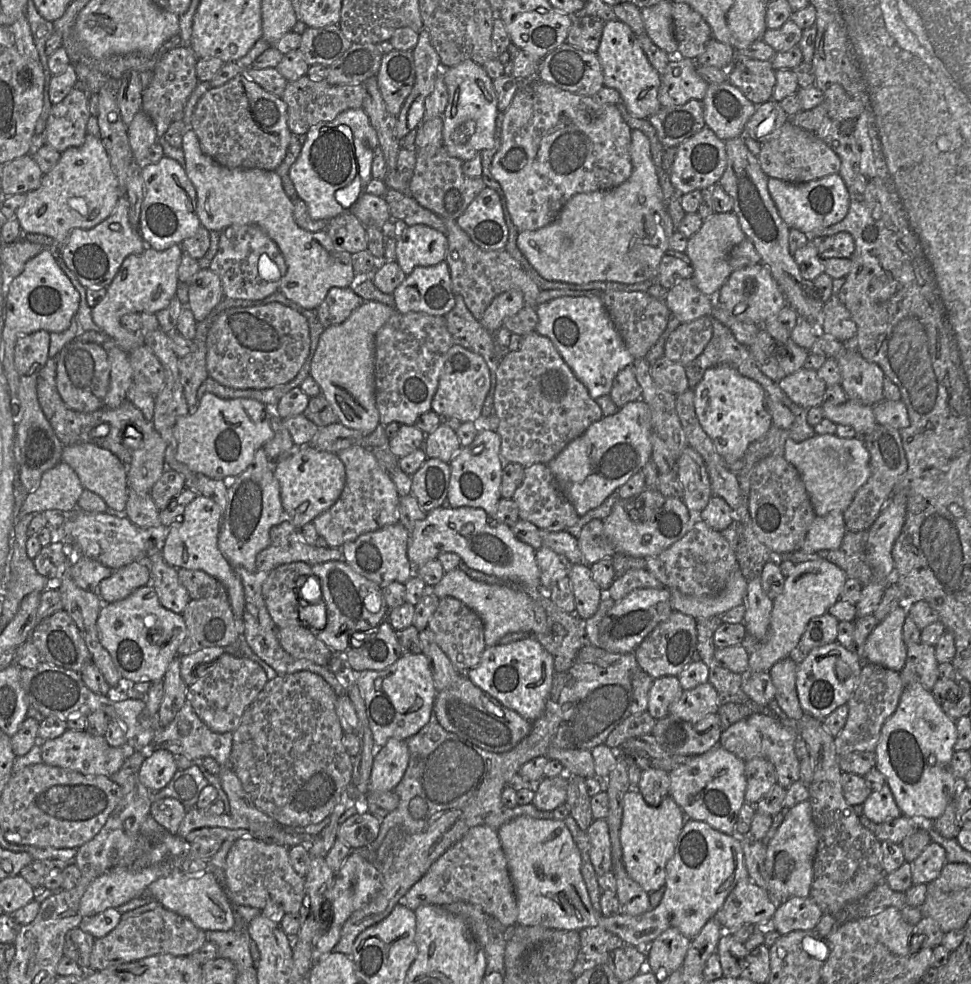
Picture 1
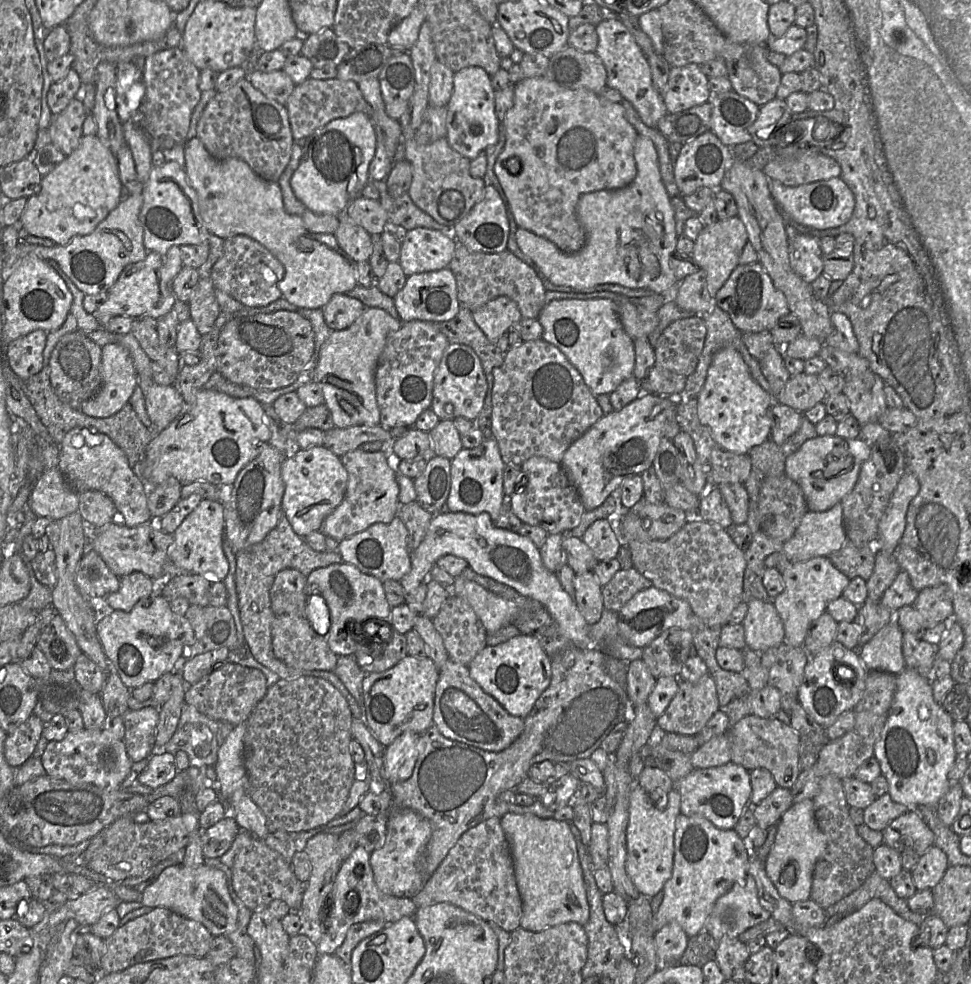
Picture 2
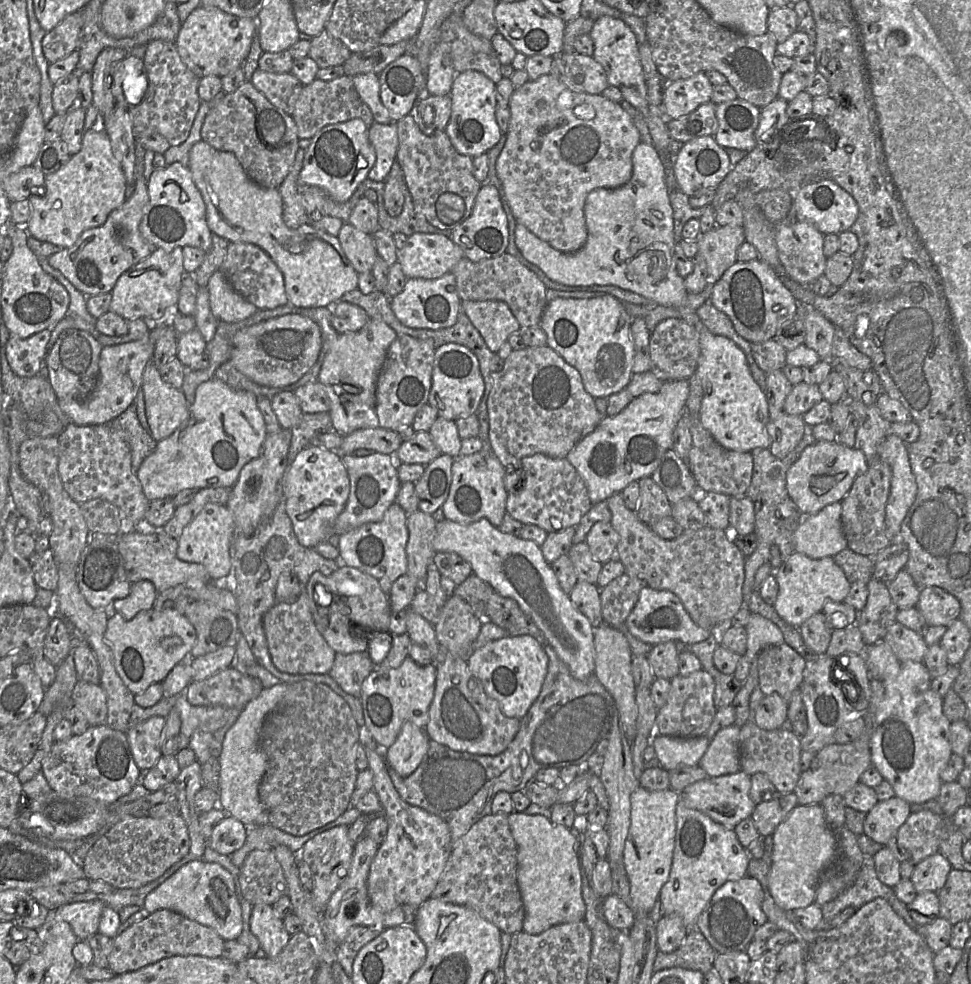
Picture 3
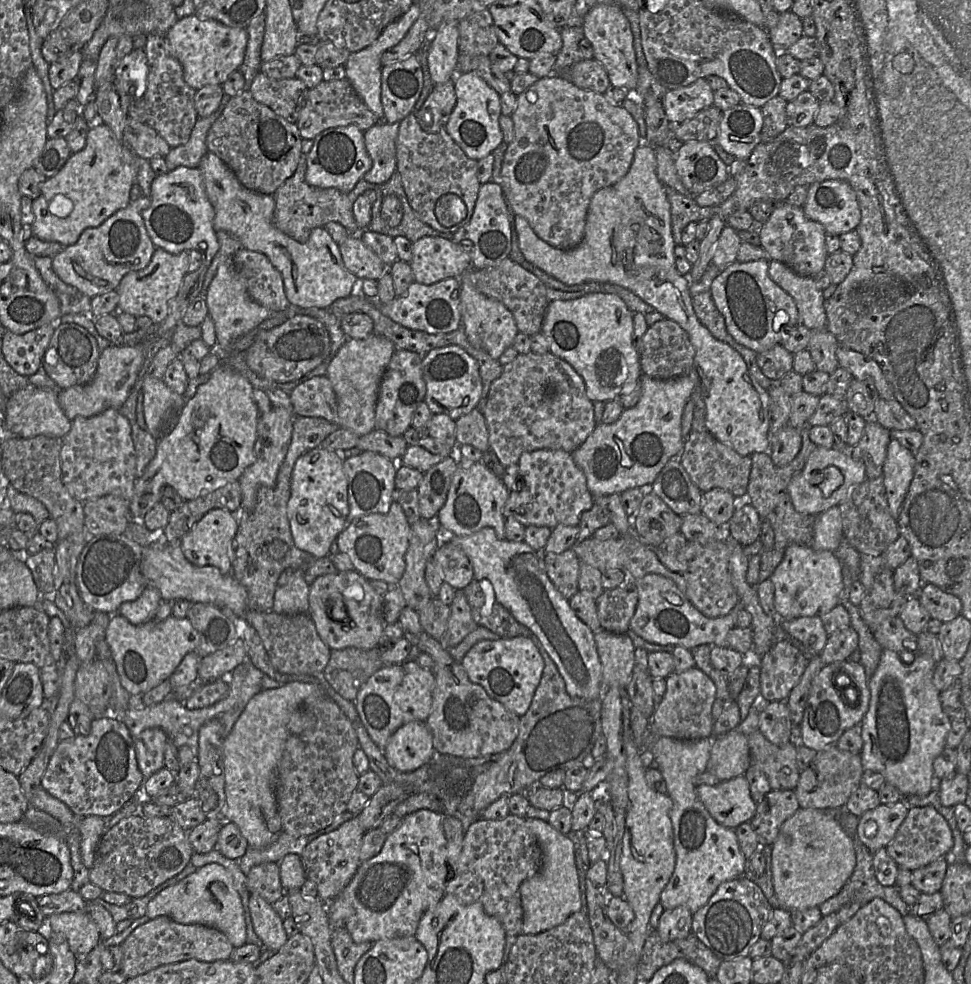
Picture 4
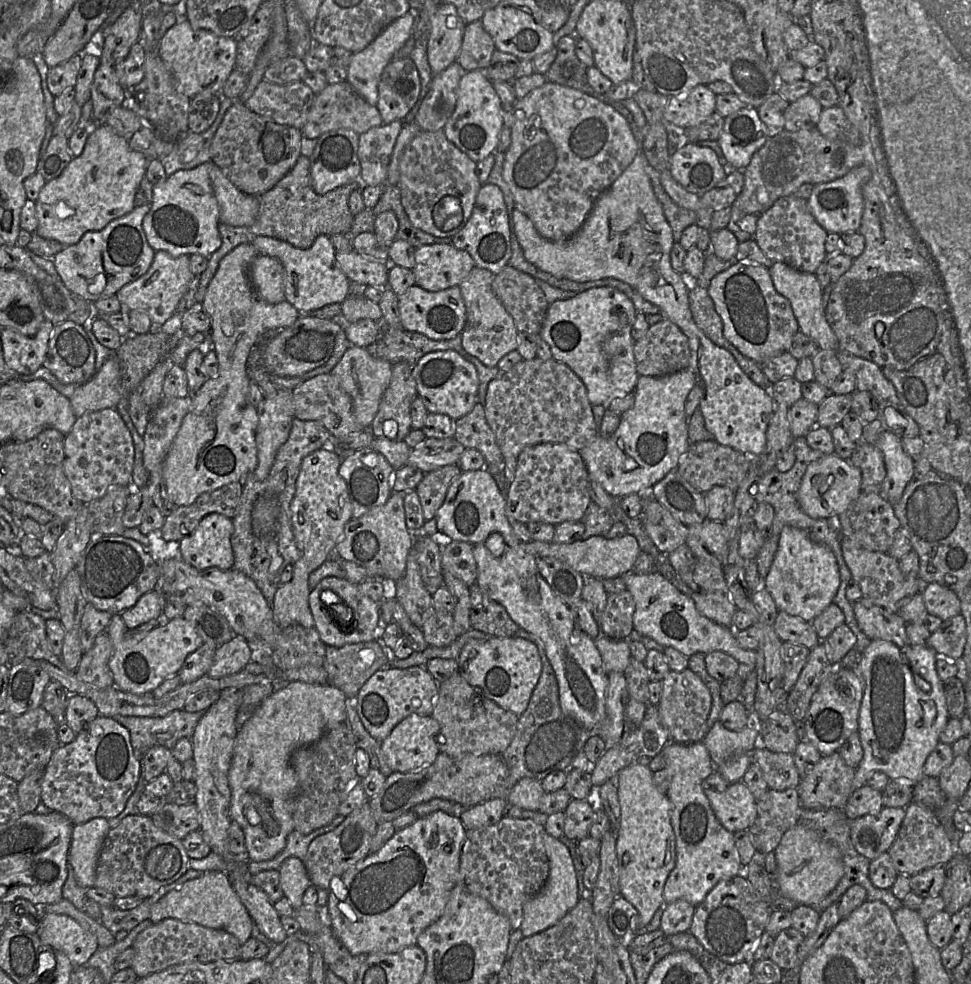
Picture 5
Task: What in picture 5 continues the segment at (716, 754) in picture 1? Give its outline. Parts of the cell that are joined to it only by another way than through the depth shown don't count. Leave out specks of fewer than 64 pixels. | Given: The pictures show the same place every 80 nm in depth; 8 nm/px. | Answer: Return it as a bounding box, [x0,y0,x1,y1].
[704,781,757,831]

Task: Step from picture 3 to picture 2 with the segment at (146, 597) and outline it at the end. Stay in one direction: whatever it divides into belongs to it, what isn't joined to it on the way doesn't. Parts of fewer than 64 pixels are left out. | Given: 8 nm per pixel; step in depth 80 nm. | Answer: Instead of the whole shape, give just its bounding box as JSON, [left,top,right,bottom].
[106,571,155,611]

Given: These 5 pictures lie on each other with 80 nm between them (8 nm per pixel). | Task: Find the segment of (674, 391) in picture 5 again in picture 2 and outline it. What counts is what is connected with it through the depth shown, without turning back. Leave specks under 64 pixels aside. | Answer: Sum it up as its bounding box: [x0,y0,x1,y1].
[561,393,679,511]

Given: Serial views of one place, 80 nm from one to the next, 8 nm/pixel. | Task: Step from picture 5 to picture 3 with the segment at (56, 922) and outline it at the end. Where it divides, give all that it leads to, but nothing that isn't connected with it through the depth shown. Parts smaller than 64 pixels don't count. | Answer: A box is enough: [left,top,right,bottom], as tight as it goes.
[55,900,105,941]

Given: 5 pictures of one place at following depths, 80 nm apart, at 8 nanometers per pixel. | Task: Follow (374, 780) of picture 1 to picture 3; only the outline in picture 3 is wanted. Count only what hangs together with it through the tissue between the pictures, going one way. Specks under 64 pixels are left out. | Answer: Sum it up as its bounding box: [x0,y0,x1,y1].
[384,722,430,777]

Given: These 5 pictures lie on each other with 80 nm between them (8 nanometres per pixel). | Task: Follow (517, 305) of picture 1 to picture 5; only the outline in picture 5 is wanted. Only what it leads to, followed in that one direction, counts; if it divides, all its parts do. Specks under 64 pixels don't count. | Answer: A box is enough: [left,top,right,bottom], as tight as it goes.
[459,266,518,367]

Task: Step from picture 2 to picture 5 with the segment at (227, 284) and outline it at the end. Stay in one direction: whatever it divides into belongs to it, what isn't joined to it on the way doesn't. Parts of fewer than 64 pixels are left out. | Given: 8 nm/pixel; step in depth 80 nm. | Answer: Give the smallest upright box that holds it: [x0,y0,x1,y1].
[248,254,285,304]

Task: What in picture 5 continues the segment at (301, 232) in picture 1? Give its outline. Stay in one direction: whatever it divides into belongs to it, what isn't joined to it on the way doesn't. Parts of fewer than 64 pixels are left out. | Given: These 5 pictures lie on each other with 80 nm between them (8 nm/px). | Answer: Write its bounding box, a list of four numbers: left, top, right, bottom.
[209,163,350,313]

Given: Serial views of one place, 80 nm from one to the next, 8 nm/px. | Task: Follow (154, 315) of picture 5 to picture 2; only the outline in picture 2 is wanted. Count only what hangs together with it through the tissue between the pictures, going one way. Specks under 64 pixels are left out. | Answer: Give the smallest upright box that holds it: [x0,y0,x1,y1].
[92,246,183,326]

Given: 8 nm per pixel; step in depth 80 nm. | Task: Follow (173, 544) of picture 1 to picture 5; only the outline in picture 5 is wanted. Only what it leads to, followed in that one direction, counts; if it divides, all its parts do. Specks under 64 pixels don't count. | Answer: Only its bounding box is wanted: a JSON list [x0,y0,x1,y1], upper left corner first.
[180,512,234,570]

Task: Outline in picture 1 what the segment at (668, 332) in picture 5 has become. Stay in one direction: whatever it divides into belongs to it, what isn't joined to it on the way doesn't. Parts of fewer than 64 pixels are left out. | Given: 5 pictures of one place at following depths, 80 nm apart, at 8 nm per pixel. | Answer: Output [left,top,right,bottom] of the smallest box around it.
[663,316,712,367]

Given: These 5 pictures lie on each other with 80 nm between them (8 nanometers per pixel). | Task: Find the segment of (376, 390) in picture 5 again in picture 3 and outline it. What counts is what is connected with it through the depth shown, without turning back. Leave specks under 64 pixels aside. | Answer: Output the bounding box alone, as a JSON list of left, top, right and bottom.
[318,319,396,436]

